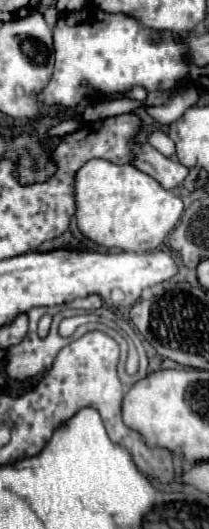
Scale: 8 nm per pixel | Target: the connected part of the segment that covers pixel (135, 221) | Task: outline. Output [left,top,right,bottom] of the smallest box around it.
[74,158,184,252]

